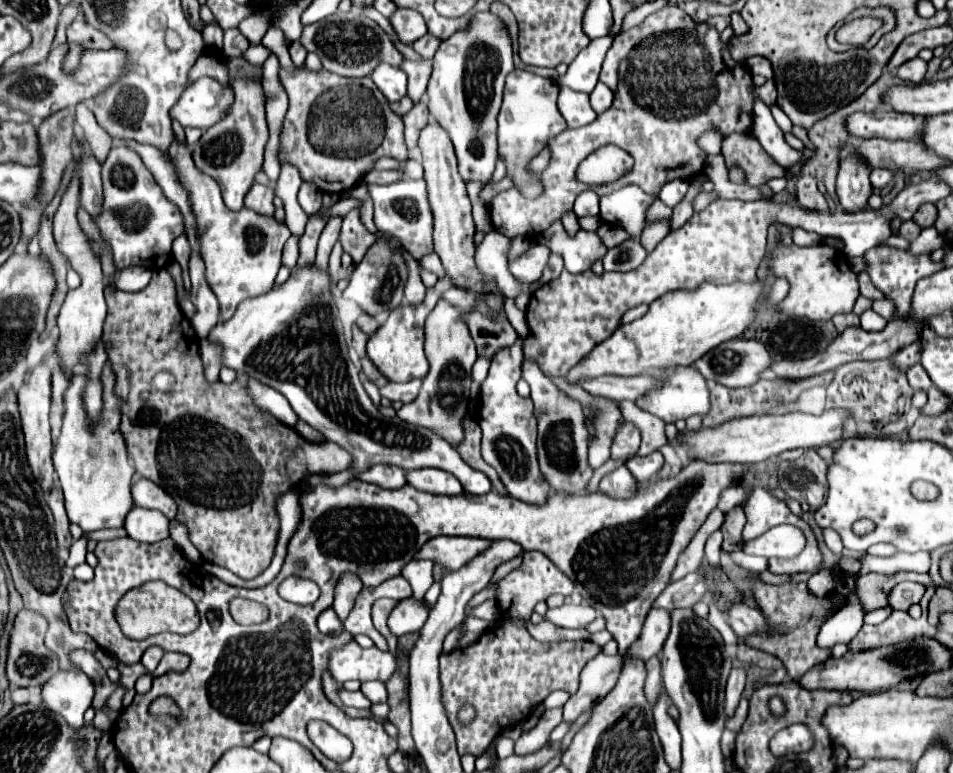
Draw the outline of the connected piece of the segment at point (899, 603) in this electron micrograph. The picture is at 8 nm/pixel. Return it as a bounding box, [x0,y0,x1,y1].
[889,582,925,610]

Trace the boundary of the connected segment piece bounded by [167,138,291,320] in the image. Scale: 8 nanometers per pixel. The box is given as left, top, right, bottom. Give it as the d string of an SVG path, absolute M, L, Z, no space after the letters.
M175 138L175 144L171 144L171 148L167 150L167 156L171 156L175 174L179 174L179 182L187 186L187 194L191 196L191 208L195 212L199 230L199 252L205 262L205 278L219 300L221 320L229 320L239 302L271 290L281 266L283 244L287 242L291 232L285 224L277 224L275 218L261 216L249 208L231 212L223 204L219 184L211 176L195 168L187 142L179 142Z

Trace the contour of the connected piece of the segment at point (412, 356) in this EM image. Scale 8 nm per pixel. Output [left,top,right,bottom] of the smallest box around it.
[367,276,453,382]

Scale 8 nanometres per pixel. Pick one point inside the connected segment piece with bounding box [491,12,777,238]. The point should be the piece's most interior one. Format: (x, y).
(673, 79)

